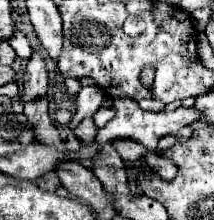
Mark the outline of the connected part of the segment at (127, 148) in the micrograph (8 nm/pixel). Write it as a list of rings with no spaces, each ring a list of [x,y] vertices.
[[[114,142],[118,154],[124,158],[124,160],[138,160],[142,158],[148,150],[144,150],[144,146],[140,146],[138,142]]]

